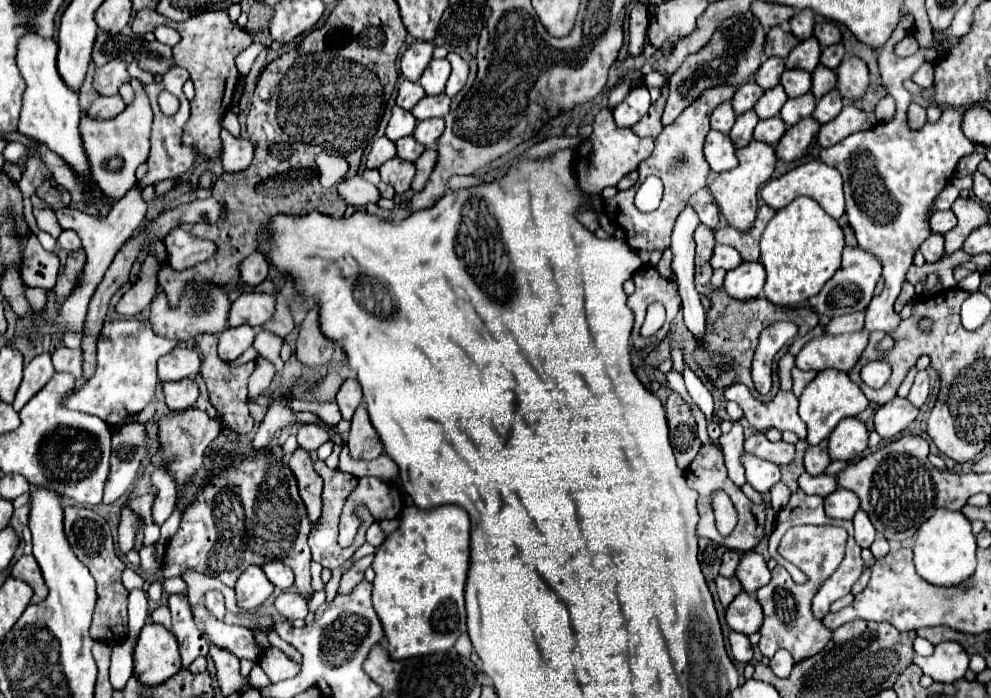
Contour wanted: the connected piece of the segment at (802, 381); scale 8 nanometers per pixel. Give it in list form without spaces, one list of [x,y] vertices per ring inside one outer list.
[[[796,371],[792,393],[794,393],[796,397],[800,397],[800,395],[802,395],[802,391],[804,391],[804,387],[806,387],[806,383],[808,383],[810,379],[814,379],[814,375],[816,375],[816,373],[802,373],[802,371],[798,373],[798,371]]]

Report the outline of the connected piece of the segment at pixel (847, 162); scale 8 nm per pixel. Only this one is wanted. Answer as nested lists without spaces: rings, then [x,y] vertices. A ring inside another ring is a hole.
[[[908,15],[900,21],[888,43],[880,49],[878,57],[882,87],[896,101],[894,119],[878,123],[872,129],[852,133],[840,143],[820,151],[820,161],[838,169],[844,179],[846,215],[852,231],[856,233],[858,245],[878,255],[884,265],[884,291],[874,297],[866,309],[864,329],[868,331],[892,333],[900,325],[902,319],[892,307],[900,295],[900,289],[906,281],[906,271],[910,269],[920,243],[930,235],[928,211],[934,205],[934,199],[952,179],[958,161],[974,153],[974,143],[962,135],[962,115],[958,109],[944,109],[936,123],[926,122],[918,131],[910,129],[906,121],[910,93],[906,91],[904,81],[910,79],[914,71],[926,61],[926,51],[920,49],[914,55],[900,59],[894,55],[894,45],[902,41],[912,27],[914,19]]]

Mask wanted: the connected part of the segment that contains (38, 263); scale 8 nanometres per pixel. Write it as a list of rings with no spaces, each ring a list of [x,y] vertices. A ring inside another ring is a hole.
[[[32,233],[30,239],[24,245],[24,257],[22,257],[22,281],[28,287],[42,287],[42,289],[54,289],[59,270],[60,259],[54,251],[46,251],[38,237]]]

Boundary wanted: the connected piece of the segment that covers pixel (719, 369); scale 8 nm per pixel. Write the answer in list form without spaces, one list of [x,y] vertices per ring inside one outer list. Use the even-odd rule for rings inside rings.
[[[718,289],[712,297],[712,307],[706,313],[706,339],[704,339],[704,349],[698,349],[694,353],[696,361],[700,363],[702,371],[706,377],[716,385],[716,387],[730,387],[732,383],[744,383],[748,385],[754,397],[762,402],[772,400],[779,391],[779,379],[777,375],[778,360],[785,355],[786,347],[782,348],[773,361],[773,384],[771,391],[766,395],[761,395],[754,390],[752,379],[750,379],[750,361],[758,343],[758,335],[764,327],[768,327],[774,321],[794,321],[800,327],[800,335],[806,335],[810,329],[818,325],[818,315],[808,309],[808,307],[774,307],[764,297],[758,299],[748,299],[748,301],[738,301],[730,297],[724,289]]]

